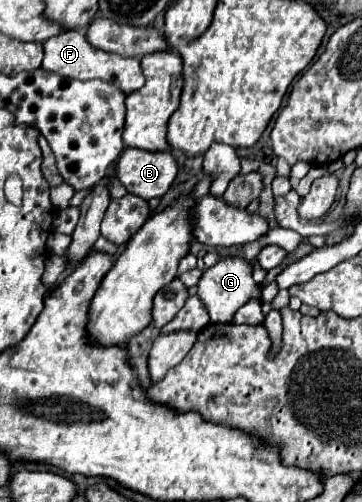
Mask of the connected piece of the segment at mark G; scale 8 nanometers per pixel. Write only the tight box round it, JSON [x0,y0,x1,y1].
[197,256,259,322]

